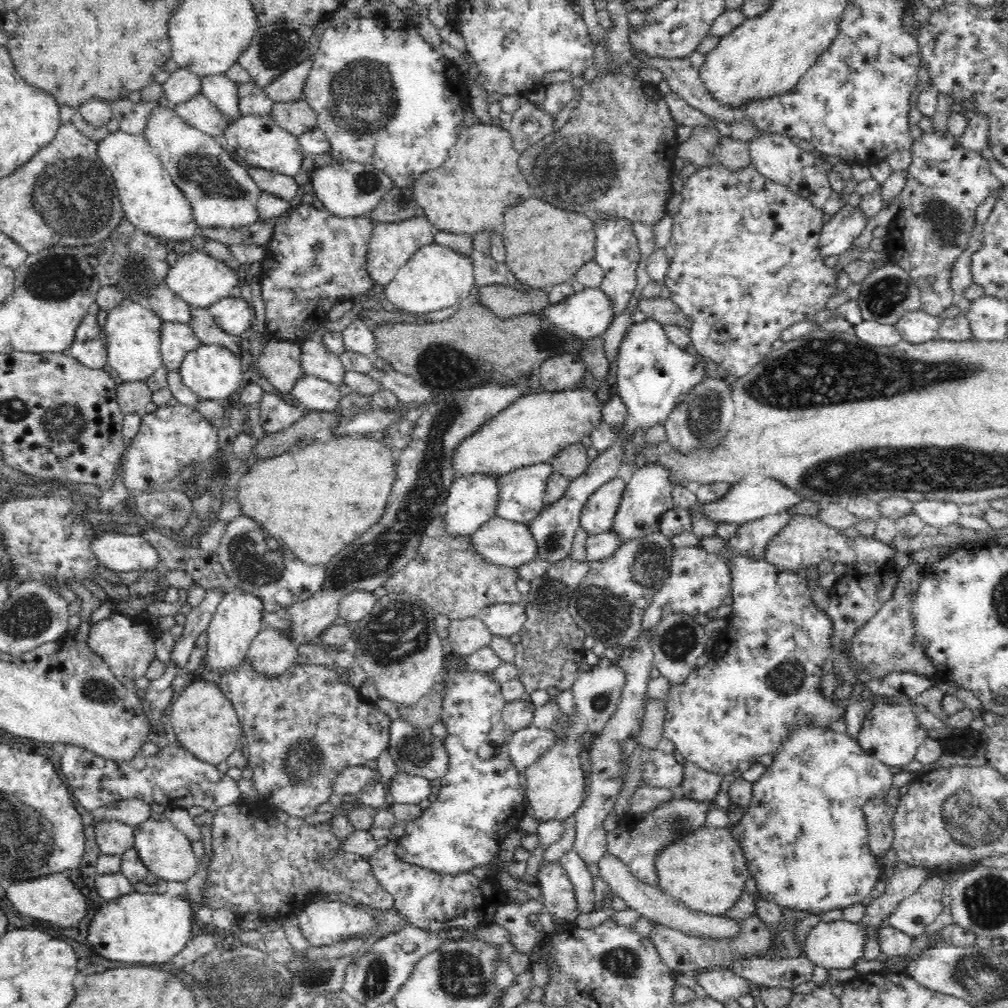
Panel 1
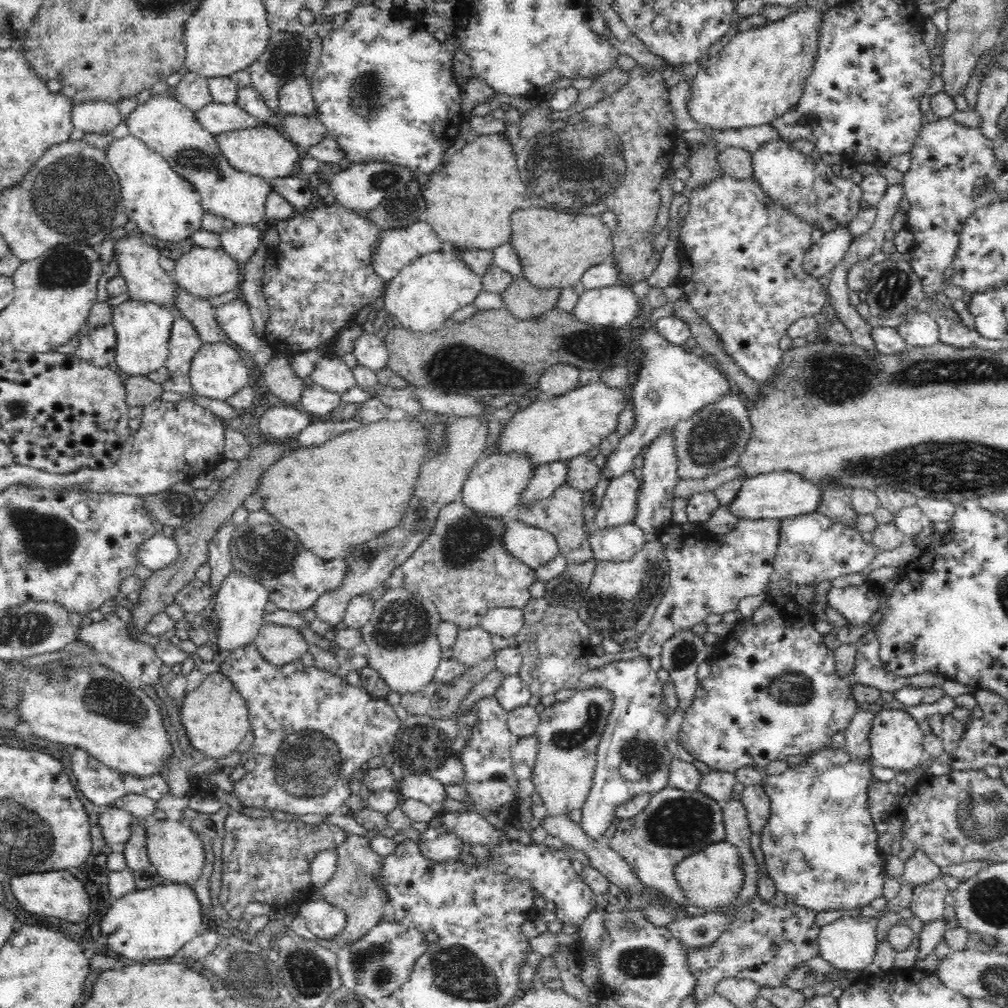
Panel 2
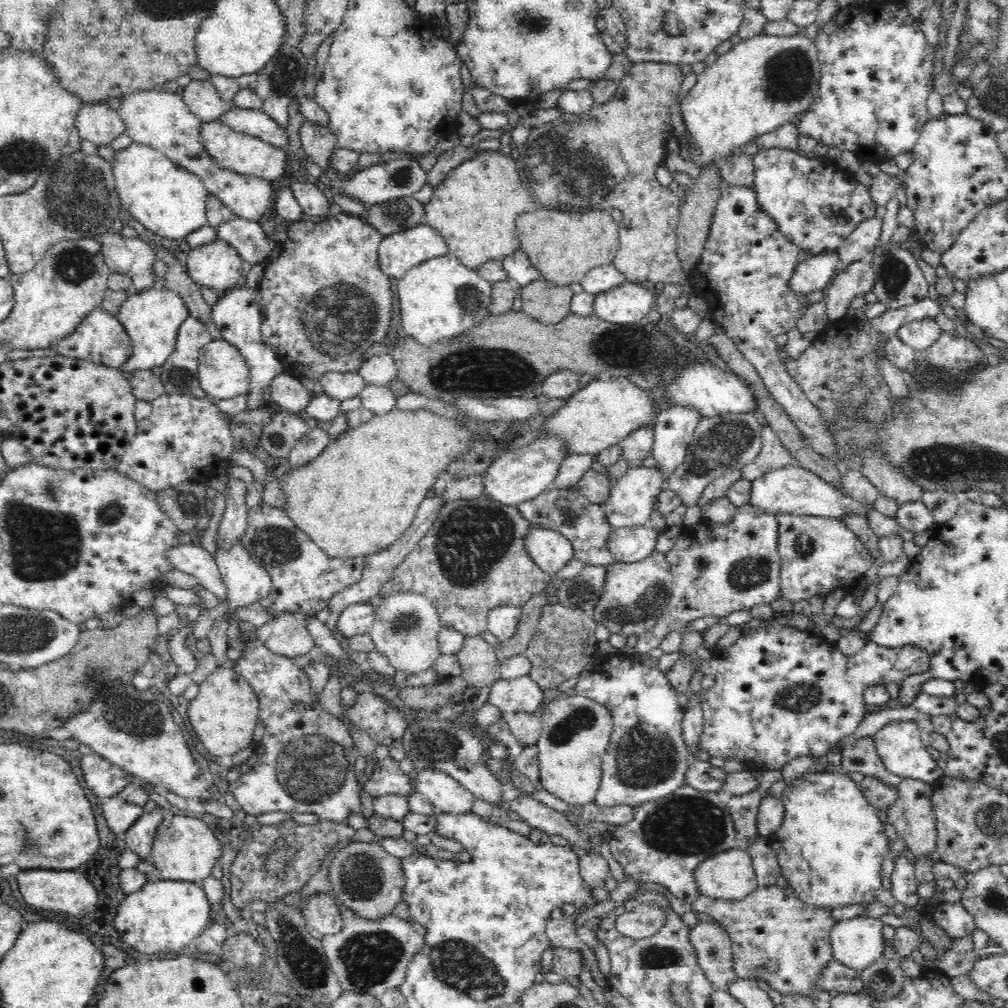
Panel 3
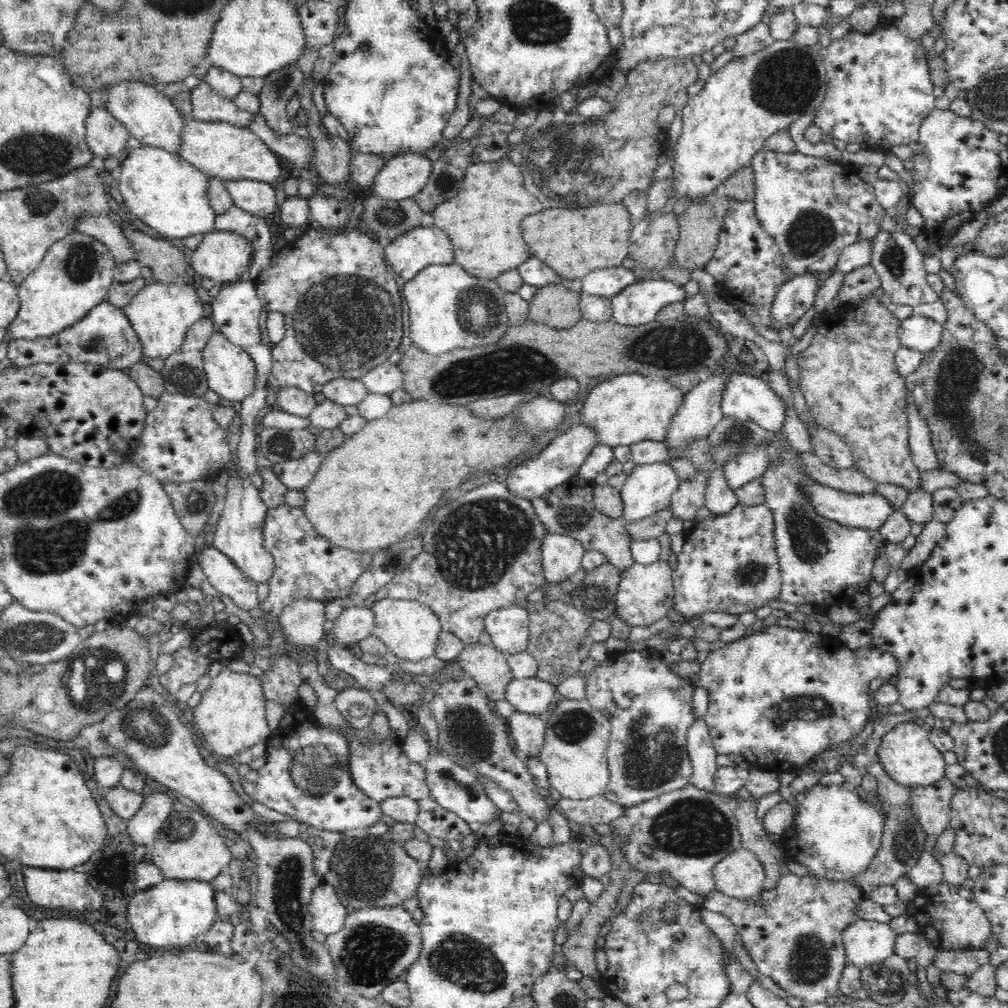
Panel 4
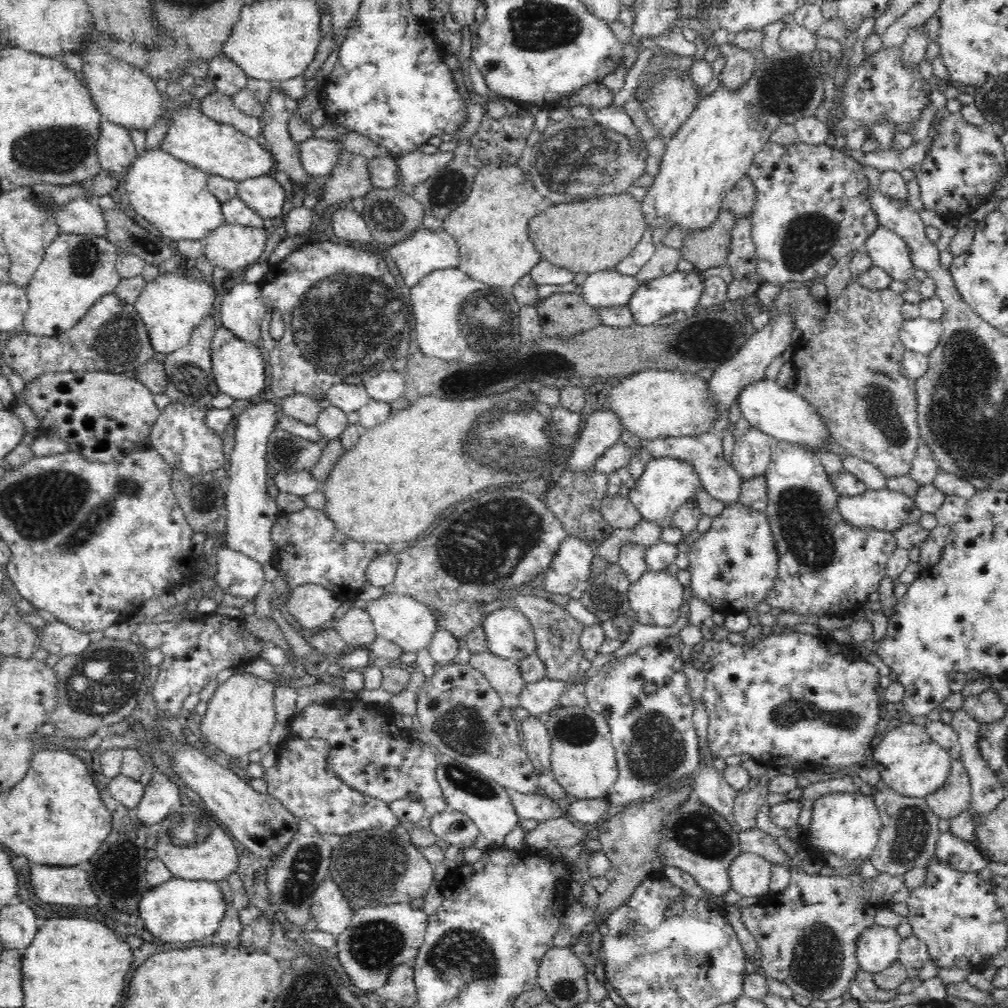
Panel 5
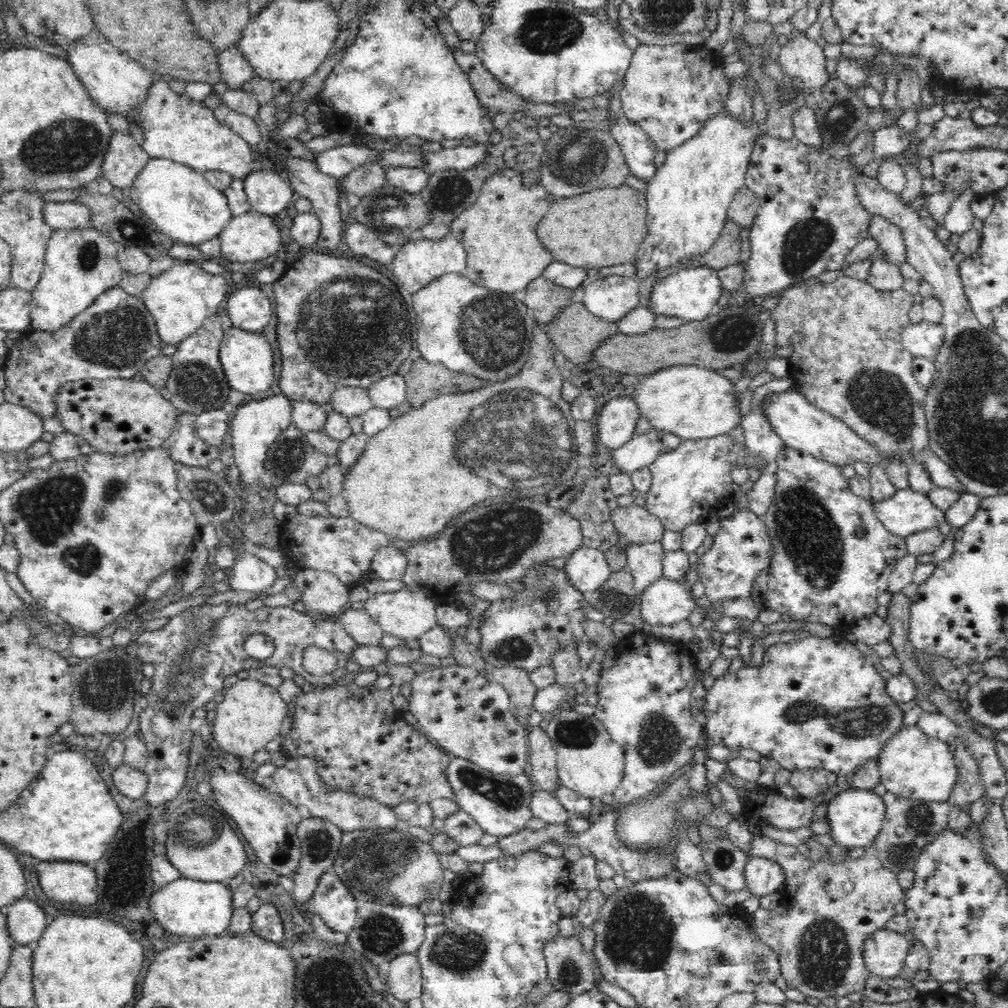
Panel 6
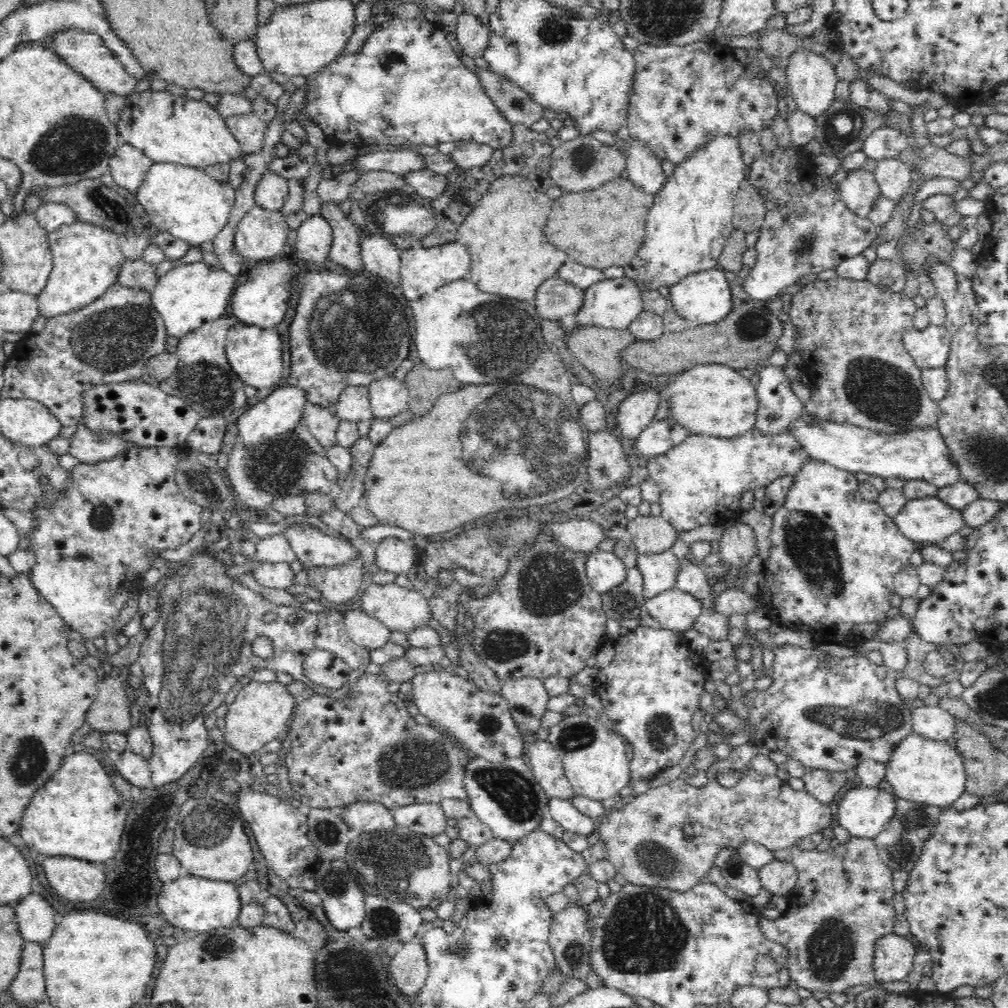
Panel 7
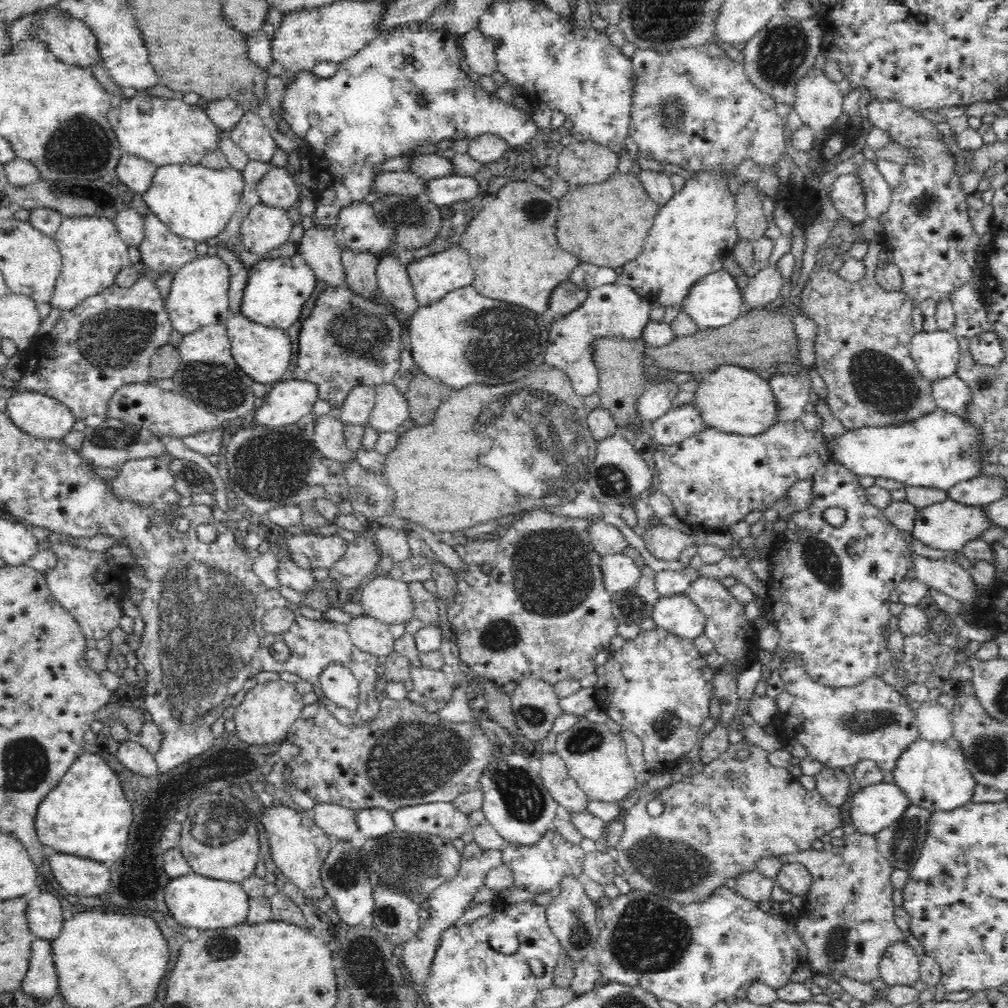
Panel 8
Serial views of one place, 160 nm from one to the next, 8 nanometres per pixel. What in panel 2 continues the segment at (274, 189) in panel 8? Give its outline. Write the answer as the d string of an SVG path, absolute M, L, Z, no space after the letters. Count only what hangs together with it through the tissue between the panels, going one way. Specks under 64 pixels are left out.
M171 91L164 94L153 94L144 104L137 104L136 108L128 114L125 122L132 137L146 144L151 150L160 153L178 174L184 175L196 185L205 211L230 218L236 225L259 226L265 216L268 194L273 191L270 182L261 176L240 172L232 168L217 146L214 135L206 130L206 127L202 126L200 119L196 117L196 113L180 103Z

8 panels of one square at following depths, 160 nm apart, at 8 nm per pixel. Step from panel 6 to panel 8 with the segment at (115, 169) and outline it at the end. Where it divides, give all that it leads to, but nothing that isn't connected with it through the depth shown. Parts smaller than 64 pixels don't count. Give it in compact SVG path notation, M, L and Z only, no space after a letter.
M124 152L114 174L126 188L142 194L152 186L158 168L158 165Z

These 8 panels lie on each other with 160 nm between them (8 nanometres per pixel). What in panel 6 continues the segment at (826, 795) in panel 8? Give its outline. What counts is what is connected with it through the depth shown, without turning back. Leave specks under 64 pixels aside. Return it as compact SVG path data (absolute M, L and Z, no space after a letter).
M826 769L799 770L793 772L788 784L803 797L820 798L836 784L836 776L836 773Z

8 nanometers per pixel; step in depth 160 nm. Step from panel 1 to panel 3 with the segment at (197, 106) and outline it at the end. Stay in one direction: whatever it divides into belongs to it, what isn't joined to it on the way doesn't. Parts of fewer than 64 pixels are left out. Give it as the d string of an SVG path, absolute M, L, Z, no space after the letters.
M233 107L220 118L220 122L252 137L260 138L276 148L289 148L290 136L287 130L270 118L263 109L242 109Z

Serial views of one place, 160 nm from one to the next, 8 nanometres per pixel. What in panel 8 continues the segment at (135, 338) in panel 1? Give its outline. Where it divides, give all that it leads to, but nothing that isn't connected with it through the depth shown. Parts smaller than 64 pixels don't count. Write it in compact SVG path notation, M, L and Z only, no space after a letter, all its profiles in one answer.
M218 254L199 256L187 262L174 274L168 298L165 304L173 328L183 335L210 325L225 324L231 315L228 293L231 286L231 274L228 263Z

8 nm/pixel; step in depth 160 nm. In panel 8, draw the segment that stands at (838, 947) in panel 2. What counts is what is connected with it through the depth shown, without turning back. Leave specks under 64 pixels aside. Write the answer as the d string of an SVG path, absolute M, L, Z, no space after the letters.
M892 942L880 962L879 978L888 985L914 986L921 979L920 962L907 942Z

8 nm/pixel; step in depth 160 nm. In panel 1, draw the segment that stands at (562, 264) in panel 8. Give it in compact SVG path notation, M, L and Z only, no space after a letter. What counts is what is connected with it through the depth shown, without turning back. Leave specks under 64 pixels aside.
M475 122L472 126L461 130L459 140L457 144L449 151L446 162L444 162L440 168L420 174L420 178L414 182L412 190L414 191L414 196L416 197L418 206L421 206L424 209L425 216L435 226L436 230L441 230L442 232L450 234L469 234L472 237L475 237L476 234L481 233L490 234L490 236L496 233L496 228L502 228L502 226L504 226L504 212L506 212L508 206L519 205L520 203L524 202L524 200L530 200L530 198L533 197L530 184L528 184L528 181L520 172L519 152L516 151L515 147L513 146L513 141L509 130L503 128L502 126L493 124L480 124L478 122Z

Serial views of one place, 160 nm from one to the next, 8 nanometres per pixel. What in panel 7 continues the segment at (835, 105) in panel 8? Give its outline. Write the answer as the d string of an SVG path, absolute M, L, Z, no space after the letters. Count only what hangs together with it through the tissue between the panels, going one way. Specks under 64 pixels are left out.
M808 48L792 56L787 81L797 110L814 119L828 114L837 100L835 68Z

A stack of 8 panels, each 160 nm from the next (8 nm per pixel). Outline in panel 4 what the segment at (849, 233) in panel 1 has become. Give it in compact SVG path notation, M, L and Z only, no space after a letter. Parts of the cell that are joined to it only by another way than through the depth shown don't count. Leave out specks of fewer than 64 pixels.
M802 274L781 285L771 306L768 327L784 334L786 328L794 326L813 306L820 285L816 274Z

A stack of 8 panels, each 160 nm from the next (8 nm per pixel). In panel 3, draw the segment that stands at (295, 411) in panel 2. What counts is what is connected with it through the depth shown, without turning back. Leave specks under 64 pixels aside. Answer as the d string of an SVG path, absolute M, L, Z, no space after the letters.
M274 412L274 418L263 426L259 443L266 450L269 462L278 458L288 458L296 442L310 430L300 417L289 412Z

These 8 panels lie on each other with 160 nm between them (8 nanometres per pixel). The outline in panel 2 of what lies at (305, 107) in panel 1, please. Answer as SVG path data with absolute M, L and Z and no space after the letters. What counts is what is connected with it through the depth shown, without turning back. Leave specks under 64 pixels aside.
M287 115L282 120L282 126L291 142L306 152L328 138L324 123L317 116Z

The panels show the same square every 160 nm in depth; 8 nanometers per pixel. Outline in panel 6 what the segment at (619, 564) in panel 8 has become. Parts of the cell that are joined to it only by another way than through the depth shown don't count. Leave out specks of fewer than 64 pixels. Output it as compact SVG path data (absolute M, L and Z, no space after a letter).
M586 546L568 557L564 569L568 571L572 585L585 593L598 590L613 573L605 552Z

